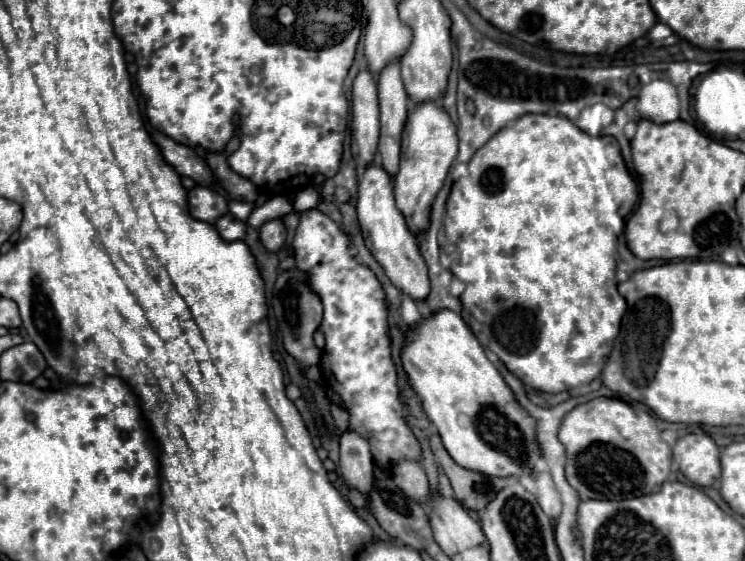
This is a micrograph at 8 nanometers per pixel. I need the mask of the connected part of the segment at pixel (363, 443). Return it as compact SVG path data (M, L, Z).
M345 432L341 436L341 472L349 488L357 488L363 494L373 484L373 456L369 442L357 432Z

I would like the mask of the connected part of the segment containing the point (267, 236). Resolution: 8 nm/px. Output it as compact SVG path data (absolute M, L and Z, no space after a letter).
M271 220L261 228L261 242L269 252L279 252L285 246L285 226L281 220Z

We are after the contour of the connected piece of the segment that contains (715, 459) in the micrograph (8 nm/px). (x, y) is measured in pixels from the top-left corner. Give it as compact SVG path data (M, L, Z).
M685 434L673 446L679 470L697 486L713 486L721 476L721 450L709 434Z

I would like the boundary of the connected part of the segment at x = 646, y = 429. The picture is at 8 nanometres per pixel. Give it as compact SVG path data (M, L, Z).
M593 398L575 406L563 418L559 442L567 450L565 476L581 500L625 500L653 494L671 472L671 448L661 440L655 418L619 398Z

